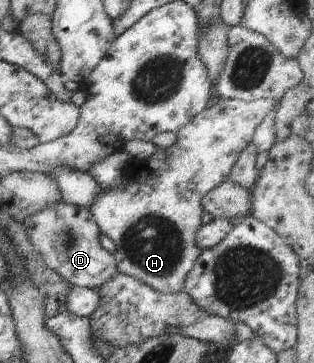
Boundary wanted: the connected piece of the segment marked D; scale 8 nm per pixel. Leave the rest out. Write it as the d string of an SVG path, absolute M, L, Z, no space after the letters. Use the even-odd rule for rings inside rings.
M62 200L21 222L30 243L40 253L44 263L70 286L97 290L118 273L116 259L102 248L99 242L100 228L86 207L76 207Z

